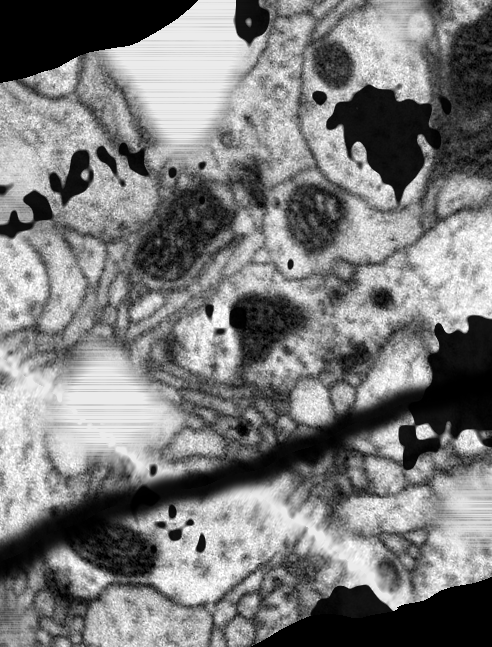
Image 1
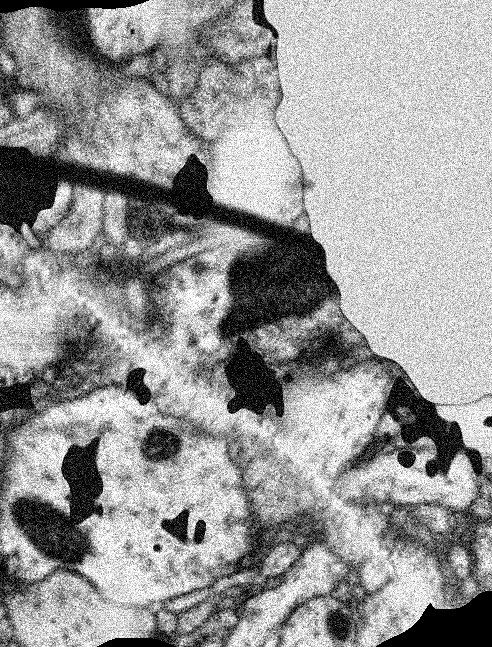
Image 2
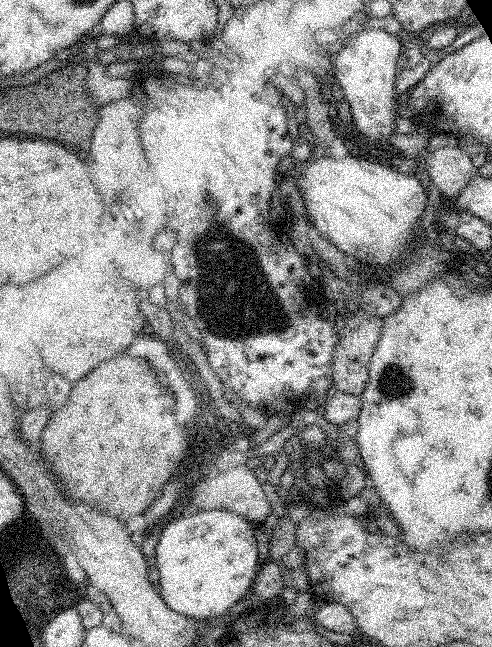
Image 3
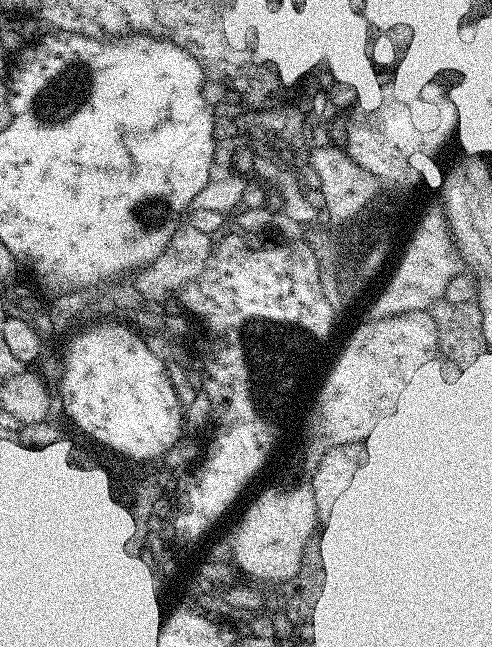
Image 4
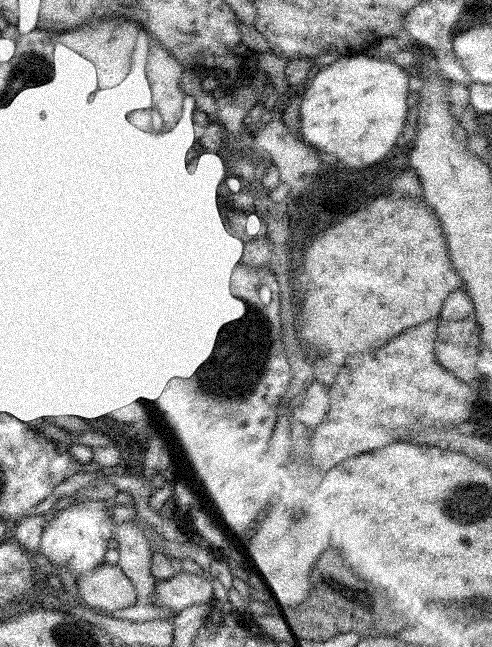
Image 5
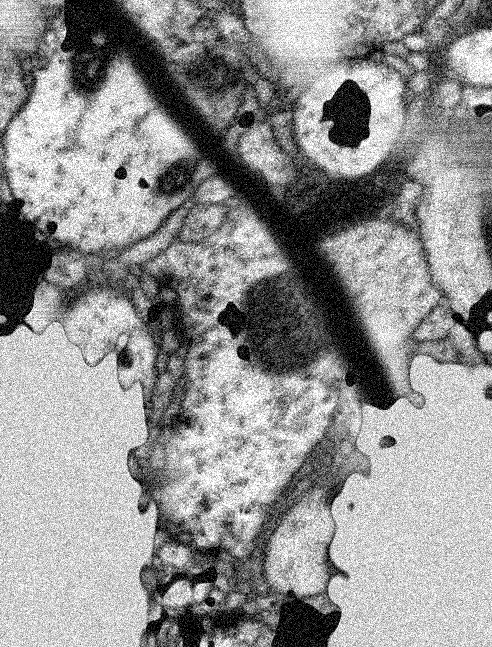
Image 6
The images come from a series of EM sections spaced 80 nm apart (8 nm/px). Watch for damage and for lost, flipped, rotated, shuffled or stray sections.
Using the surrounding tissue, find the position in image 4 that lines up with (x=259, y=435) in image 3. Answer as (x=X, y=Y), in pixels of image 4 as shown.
(x=305, y=228)

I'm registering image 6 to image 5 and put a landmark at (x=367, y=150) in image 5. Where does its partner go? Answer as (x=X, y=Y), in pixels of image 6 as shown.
(x=360, y=159)

